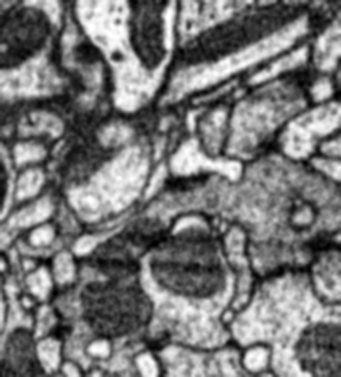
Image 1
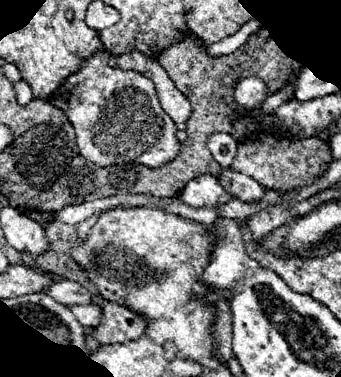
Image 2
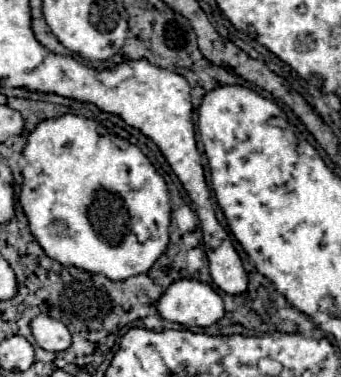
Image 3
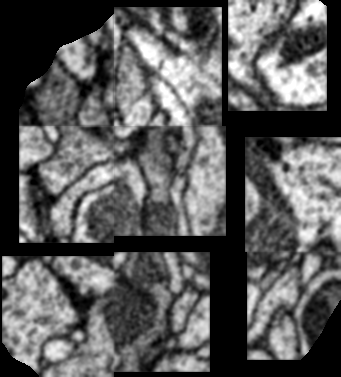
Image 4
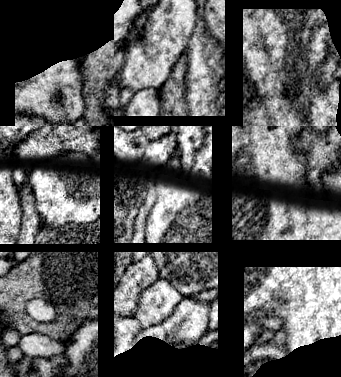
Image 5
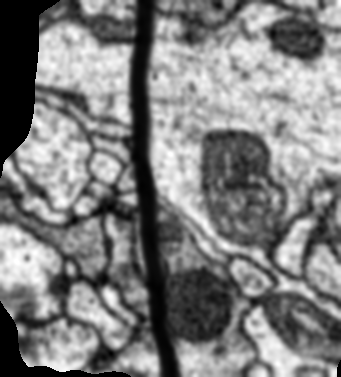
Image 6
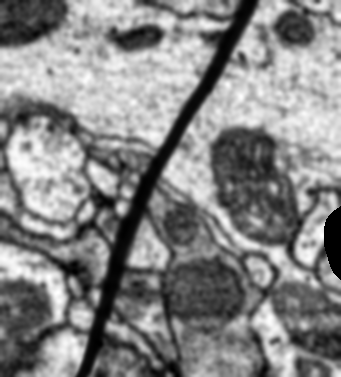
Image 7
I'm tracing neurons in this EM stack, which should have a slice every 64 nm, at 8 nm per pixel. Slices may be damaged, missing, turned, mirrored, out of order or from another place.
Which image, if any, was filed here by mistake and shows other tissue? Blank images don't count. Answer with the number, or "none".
3

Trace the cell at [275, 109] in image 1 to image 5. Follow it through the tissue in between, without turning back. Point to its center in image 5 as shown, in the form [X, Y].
[172, 105]

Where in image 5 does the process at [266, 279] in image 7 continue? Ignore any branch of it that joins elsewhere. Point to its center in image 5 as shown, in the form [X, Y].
[136, 279]

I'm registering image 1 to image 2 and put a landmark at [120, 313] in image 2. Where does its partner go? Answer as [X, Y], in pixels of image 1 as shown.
[42, 145]

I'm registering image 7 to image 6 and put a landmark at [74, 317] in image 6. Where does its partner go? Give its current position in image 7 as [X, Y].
[71, 324]

